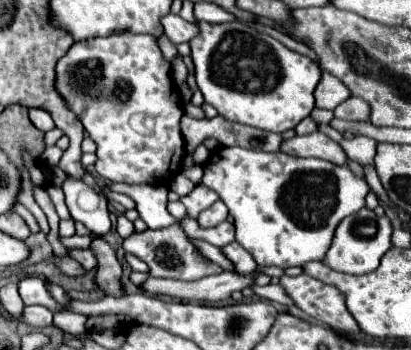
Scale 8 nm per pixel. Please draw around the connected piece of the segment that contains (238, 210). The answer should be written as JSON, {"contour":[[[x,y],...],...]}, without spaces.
{"contour":[[[218,147],[204,165],[200,185],[212,187],[230,209],[236,225],[236,241],[254,257],[258,265],[278,265],[282,269],[322,261],[332,245],[338,223],[364,207],[364,197],[370,187],[364,177],[350,171],[348,165],[334,165],[324,159],[300,159],[278,153],[252,151],[242,147]]]}

